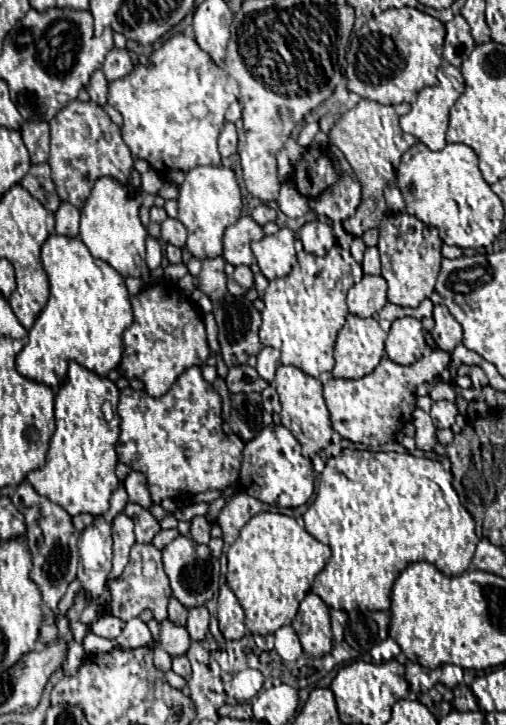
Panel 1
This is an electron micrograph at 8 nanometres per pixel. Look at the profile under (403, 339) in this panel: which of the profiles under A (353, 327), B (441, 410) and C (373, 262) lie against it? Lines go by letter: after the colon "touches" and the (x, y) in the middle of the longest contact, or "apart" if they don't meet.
A: touches (384, 344)
B: apart
C: apart

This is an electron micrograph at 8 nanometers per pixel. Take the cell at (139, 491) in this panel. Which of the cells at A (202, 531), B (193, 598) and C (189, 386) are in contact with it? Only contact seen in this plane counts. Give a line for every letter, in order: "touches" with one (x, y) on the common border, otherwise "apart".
A: apart
B: apart
C: touches (146, 483)

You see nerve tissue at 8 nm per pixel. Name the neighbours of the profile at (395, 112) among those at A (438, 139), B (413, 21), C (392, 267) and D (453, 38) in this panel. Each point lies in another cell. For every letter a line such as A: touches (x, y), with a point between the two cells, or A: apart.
A: touches (401, 127)
B: touches (387, 104)
C: touches (384, 219)
D: apart

